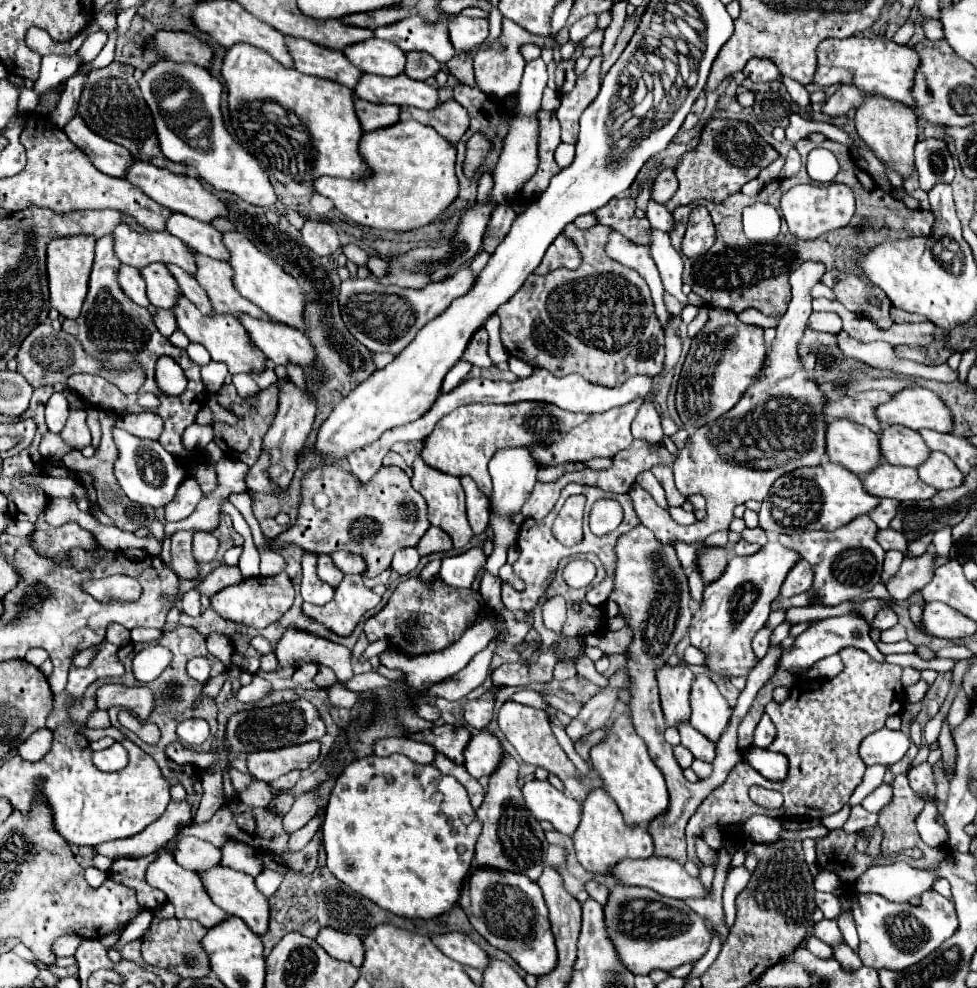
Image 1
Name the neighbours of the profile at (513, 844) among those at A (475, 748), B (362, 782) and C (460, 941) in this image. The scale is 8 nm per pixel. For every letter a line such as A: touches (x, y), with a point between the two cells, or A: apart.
A: touches (498, 764)
B: touches (479, 833)
C: apart

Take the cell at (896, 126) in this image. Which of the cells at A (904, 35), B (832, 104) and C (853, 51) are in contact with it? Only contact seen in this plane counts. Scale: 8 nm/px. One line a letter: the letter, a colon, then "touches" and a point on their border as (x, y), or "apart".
A: apart
B: touches (861, 103)
C: touches (888, 98)

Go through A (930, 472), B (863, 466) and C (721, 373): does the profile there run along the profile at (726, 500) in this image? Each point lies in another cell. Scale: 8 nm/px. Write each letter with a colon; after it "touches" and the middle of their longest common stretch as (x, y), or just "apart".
A: apart
B: touches (824, 440)
C: touches (741, 397)

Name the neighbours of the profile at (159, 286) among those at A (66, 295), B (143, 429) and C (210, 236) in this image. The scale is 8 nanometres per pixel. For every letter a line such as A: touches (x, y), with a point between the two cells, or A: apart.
A: apart
B: apart
C: apart

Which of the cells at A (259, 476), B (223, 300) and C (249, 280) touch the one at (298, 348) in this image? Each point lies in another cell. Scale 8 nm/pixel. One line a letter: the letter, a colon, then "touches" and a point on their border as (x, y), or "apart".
A: apart
B: touches (253, 316)
C: touches (288, 324)

